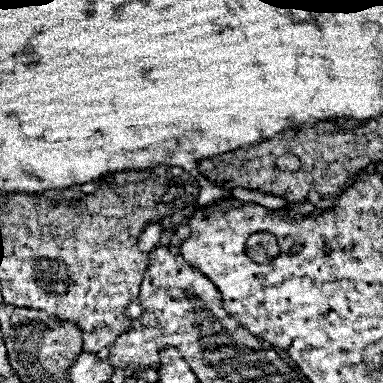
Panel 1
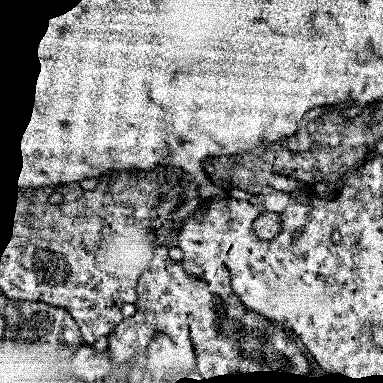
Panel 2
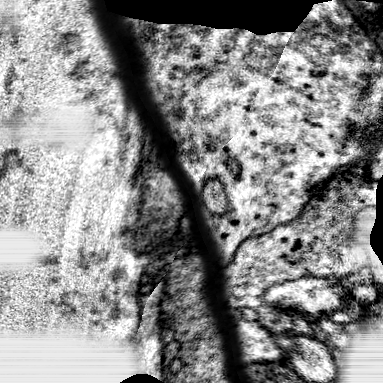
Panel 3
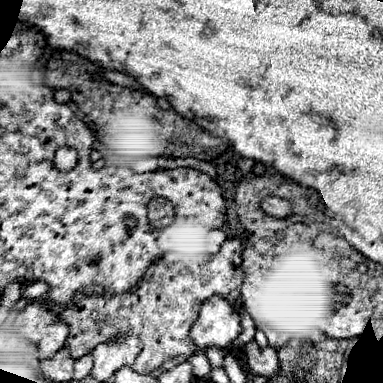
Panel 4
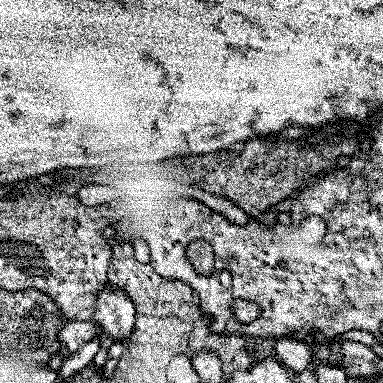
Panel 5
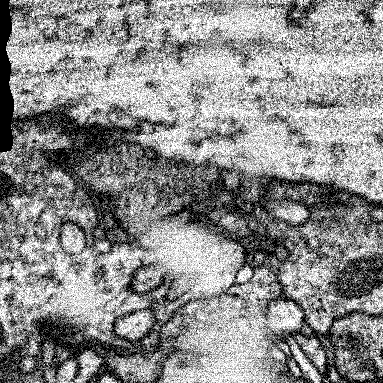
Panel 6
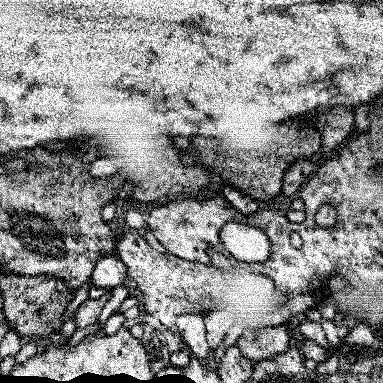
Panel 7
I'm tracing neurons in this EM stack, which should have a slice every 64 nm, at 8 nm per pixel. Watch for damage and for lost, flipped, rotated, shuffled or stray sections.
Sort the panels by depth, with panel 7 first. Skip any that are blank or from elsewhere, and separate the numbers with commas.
7, 6, 5, 4, 3, 2, 1

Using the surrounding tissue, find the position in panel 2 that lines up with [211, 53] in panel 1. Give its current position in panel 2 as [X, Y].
[248, 47]

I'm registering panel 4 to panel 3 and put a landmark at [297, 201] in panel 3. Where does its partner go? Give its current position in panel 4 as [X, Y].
[121, 281]

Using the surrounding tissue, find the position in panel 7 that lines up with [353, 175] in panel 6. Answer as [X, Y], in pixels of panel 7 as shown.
[53, 124]

